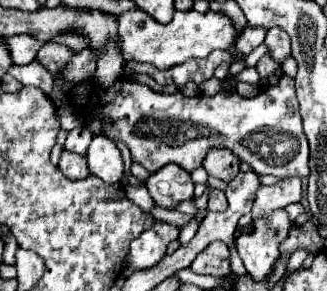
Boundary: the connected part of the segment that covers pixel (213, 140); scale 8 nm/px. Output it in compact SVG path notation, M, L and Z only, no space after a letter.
M280 77L278 85L262 89L256 97L244 99L238 93L234 95L222 95L216 93L212 97L196 95L196 97L184 97L182 93L156 93L146 85L118 79L108 91L96 89L92 93L92 101L86 107L88 111L94 111L96 117L104 125L104 135L112 141L122 141L130 153L132 161L140 163L150 173L162 169L168 163L182 165L188 173L202 165L206 153L214 147L226 147L232 149L240 161L252 165L252 169L258 175L276 175L280 179L284 177L308 177L308 141L302 131L302 119L298 113L298 99L294 93L294 79Z

